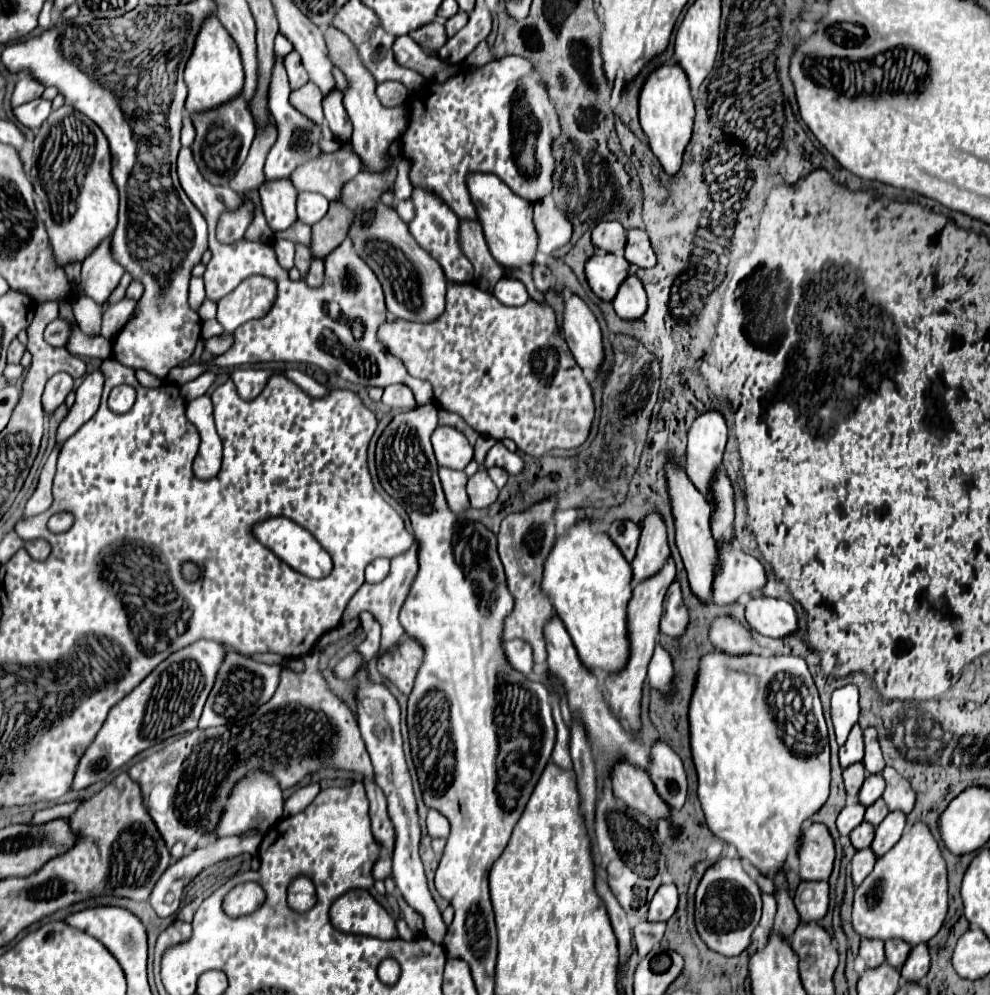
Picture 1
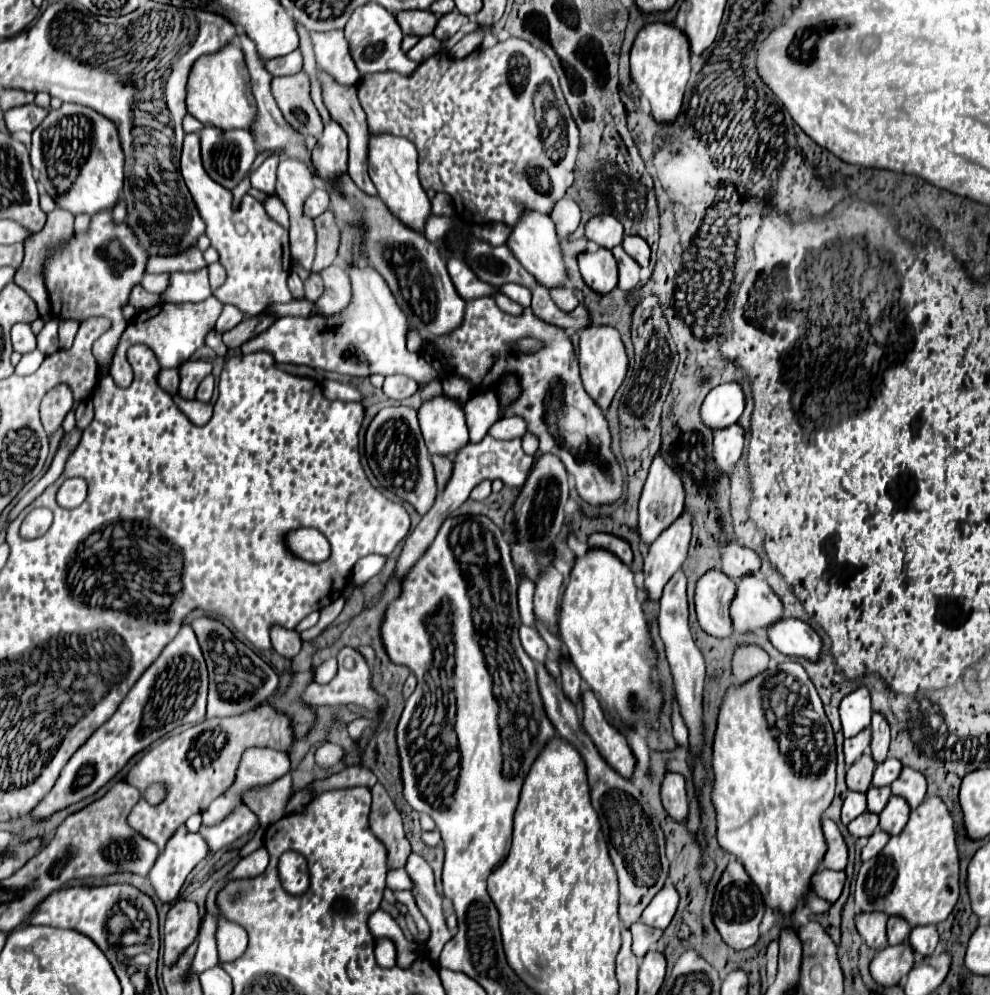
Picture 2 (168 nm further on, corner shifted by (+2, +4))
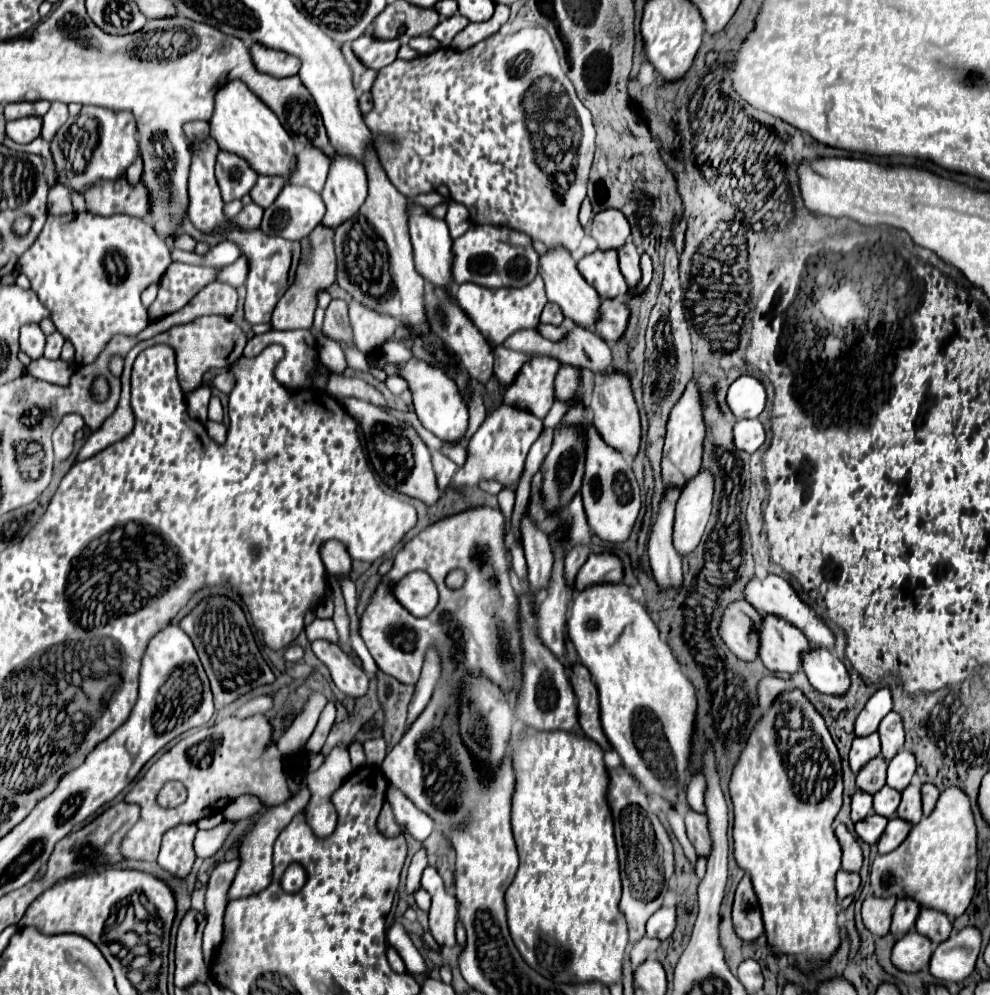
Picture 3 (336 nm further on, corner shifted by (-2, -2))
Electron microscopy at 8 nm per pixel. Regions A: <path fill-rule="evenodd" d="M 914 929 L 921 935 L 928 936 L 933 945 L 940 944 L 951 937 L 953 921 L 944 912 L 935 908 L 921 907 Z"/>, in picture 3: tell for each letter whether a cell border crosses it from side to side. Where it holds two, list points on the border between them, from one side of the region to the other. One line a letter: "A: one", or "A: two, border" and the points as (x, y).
A: one

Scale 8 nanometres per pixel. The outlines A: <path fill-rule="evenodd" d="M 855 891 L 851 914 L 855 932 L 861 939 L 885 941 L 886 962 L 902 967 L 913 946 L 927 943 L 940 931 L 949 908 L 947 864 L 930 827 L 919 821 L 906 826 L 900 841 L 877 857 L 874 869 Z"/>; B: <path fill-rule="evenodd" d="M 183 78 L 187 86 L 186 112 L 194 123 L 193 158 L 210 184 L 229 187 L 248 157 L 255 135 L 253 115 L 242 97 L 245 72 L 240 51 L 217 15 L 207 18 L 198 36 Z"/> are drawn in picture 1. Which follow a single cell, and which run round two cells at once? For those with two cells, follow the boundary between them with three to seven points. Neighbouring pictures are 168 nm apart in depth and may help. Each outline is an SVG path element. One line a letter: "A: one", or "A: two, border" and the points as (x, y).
A: two, border (885, 941), (890, 937), (897, 936), (912, 946)
B: two, border (240, 95), (238, 94), (226, 104), (191, 115)

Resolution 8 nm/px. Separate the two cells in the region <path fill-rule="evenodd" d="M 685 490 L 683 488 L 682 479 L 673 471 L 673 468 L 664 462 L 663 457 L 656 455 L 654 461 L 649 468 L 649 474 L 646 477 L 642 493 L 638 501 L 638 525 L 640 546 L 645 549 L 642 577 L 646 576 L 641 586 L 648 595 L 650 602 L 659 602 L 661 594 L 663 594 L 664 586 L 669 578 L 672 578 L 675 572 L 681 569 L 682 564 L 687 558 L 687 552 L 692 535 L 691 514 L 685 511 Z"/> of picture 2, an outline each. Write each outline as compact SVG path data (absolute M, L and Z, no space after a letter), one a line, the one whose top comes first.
M656 455L649 468L642 493L638 501L638 525L640 546L647 550L655 539L672 525L674 521L685 511L685 490L682 479L673 471L673 468L664 462L663 457Z
M682 511L679 518L677 518L672 525L668 526L668 528L655 539L655 542L645 550L643 556L644 569L641 576L646 576L646 580L644 580L644 583L641 583L641 586L643 586L644 592L648 595L650 602L659 602L661 594L663 594L664 586L666 586L669 578L672 578L673 574L681 569L682 564L687 558L691 535L691 514L689 514L689 511Z

